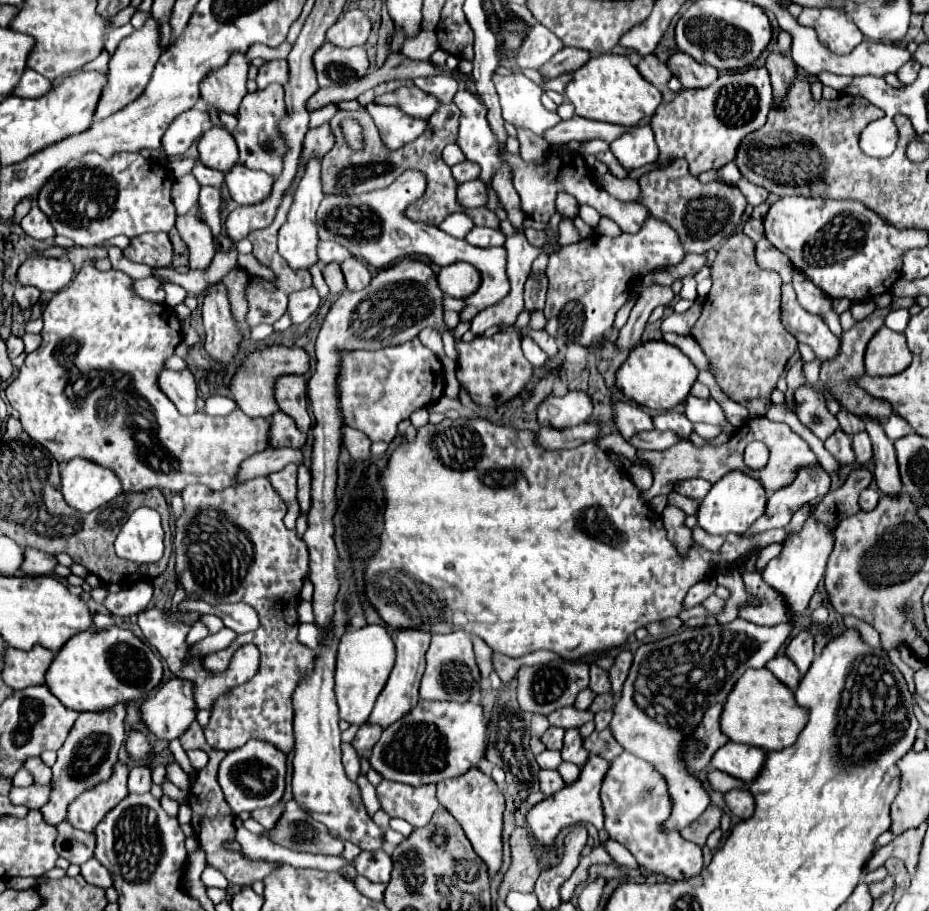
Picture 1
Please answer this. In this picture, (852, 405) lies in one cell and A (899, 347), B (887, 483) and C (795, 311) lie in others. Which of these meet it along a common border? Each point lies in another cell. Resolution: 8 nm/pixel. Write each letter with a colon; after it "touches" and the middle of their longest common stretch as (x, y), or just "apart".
A: touches (866, 348)
B: touches (873, 416)
C: touches (837, 353)

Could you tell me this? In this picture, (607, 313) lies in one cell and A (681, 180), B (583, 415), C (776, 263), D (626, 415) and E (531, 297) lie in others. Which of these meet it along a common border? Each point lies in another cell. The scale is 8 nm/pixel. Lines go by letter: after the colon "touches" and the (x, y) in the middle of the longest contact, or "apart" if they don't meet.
A: touches (673, 232)
B: apart
C: apart
D: apart
E: touches (547, 290)

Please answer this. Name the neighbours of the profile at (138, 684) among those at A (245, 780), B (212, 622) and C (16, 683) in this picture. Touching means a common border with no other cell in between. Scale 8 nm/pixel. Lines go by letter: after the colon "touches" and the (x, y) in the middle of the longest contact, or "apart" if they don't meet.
A: apart
B: apart
C: touches (48, 668)

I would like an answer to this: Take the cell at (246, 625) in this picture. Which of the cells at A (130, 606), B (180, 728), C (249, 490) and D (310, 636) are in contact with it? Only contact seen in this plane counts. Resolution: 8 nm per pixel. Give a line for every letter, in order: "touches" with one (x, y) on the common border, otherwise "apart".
A: apart
B: apart
C: touches (248, 605)
D: apart

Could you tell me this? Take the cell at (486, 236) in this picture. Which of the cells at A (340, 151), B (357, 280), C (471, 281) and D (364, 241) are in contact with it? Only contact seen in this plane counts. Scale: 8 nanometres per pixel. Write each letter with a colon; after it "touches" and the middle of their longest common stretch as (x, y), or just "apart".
A: touches (488, 227)
B: apart
C: apart
D: touches (480, 246)

